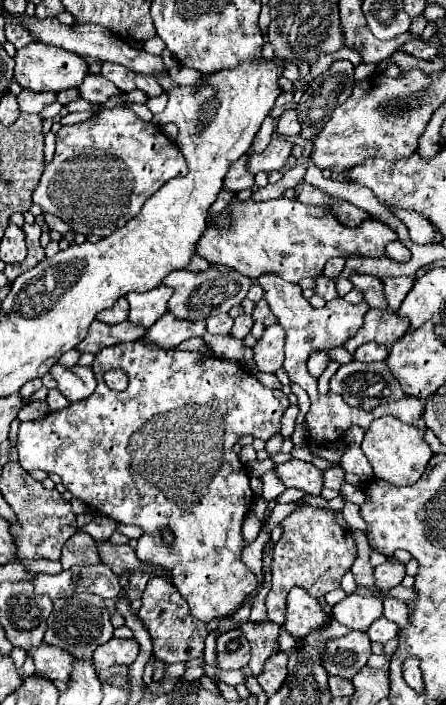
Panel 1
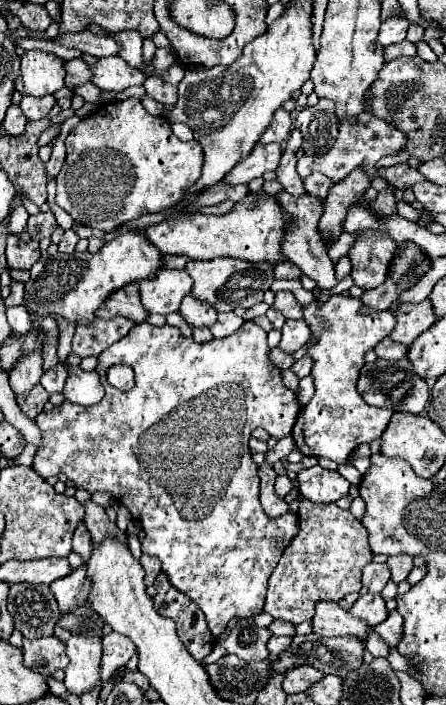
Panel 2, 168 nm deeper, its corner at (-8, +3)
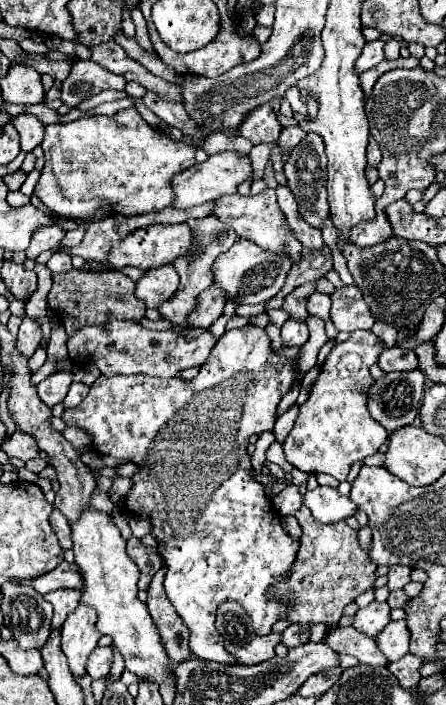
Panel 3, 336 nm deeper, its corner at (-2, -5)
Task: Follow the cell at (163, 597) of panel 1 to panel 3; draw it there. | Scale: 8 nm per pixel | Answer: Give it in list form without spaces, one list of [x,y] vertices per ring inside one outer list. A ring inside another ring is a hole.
[[[161,568],[149,584],[147,608],[149,608],[153,622],[157,624],[159,632],[161,632],[163,646],[165,646],[169,658],[173,662],[181,664],[181,662],[187,662],[193,658],[193,652],[189,648],[191,632],[185,626],[185,622],[179,618],[175,608],[171,606],[167,594],[163,590],[163,578],[165,578],[165,568]]]

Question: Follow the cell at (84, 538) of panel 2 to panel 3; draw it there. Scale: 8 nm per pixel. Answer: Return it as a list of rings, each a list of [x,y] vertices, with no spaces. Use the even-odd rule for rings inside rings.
[[[55,508],[53,514],[51,514],[51,526],[59,538],[59,544],[63,550],[71,550],[73,548],[73,540],[71,540],[71,526],[69,526],[69,520],[59,514],[59,510]]]

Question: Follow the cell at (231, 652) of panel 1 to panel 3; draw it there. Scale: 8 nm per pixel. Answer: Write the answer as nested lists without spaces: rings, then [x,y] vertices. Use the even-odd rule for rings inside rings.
[[[223,602],[217,614],[217,630],[225,638],[225,650],[237,664],[259,664],[275,656],[281,634],[257,636],[251,618],[237,602]]]

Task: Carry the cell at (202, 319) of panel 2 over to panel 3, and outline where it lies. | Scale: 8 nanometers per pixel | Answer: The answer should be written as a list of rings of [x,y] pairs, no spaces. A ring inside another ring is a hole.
[[[207,288],[197,296],[197,306],[189,314],[189,324],[195,328],[209,328],[223,314],[223,292],[215,288]]]

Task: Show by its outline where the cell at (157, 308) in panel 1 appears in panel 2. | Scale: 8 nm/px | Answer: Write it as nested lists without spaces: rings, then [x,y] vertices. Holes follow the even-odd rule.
[[[161,270],[151,280],[141,280],[141,302],[149,314],[171,314],[191,292],[193,280],[185,270]]]

